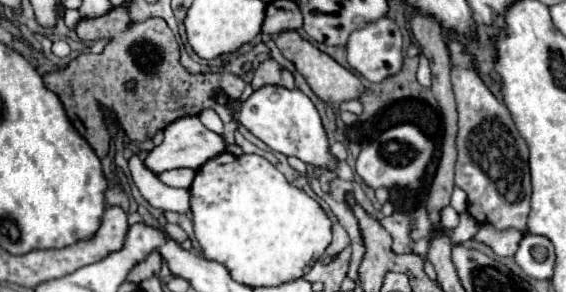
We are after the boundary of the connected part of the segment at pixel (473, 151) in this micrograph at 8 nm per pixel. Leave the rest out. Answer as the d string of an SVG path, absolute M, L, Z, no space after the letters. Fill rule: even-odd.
M449 33L449 37L449 51L457 65L451 71L451 83L459 113L455 185L467 193L467 211L477 223L489 223L497 231L517 229L527 233L527 215L531 209L527 145L519 137L507 107L493 97L493 93L479 79L477 71L469 67L469 57L463 53L463 43L455 41L453 33Z

